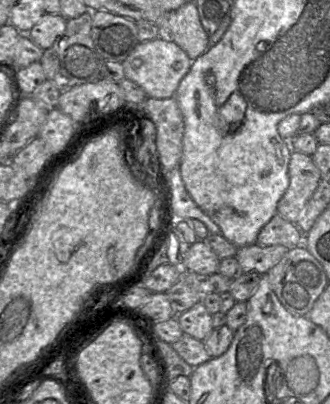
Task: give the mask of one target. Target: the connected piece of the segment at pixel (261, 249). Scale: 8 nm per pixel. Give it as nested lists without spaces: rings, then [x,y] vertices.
[[[253,244],[239,248],[235,255],[240,273],[258,273],[265,275],[278,264],[289,249],[282,245],[259,246]]]

